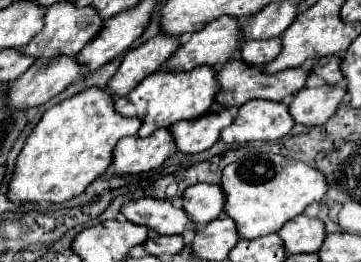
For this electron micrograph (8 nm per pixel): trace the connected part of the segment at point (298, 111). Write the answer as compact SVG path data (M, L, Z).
M323 85L315 89L301 89L289 103L289 113L295 123L301 123L305 127L317 127L323 125L337 111L343 95L343 87Z

